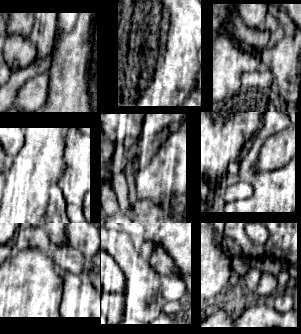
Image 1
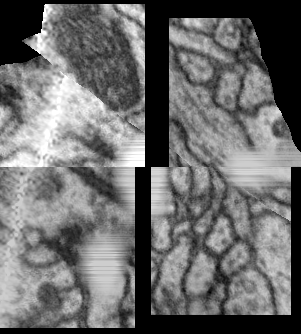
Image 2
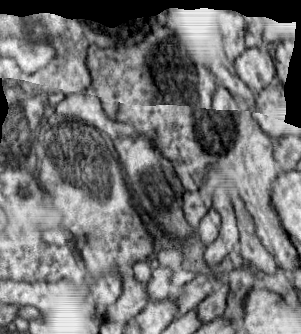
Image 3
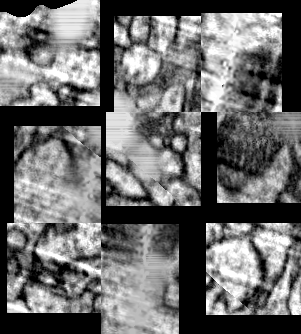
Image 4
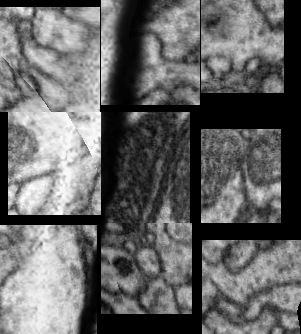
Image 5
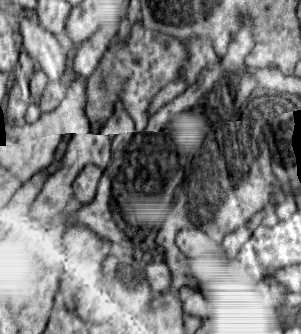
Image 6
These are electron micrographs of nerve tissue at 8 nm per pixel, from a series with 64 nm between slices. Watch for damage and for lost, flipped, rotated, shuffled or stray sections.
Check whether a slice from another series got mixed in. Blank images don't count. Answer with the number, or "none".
none

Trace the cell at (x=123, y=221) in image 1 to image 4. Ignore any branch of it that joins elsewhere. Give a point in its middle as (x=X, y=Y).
(x=171, y=165)

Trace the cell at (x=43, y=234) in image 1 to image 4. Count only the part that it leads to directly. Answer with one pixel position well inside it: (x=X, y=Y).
(x=25, y=132)

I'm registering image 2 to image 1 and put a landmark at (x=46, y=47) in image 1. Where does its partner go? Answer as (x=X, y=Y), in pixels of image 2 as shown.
(x=174, y=28)

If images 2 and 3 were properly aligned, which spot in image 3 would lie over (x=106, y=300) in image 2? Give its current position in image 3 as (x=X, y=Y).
(x=100, y=303)

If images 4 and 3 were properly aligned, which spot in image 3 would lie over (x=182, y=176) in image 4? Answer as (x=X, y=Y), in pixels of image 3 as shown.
(x=138, y=304)

